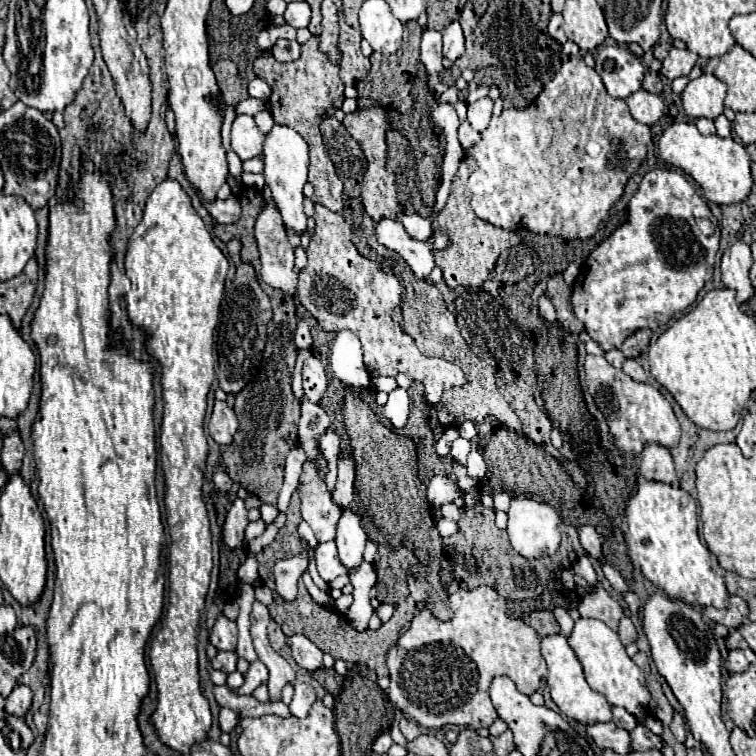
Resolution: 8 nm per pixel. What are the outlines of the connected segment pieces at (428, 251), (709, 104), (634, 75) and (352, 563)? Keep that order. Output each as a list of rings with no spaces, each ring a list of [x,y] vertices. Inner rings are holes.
[[[381,219],[375,225],[375,235],[381,245],[403,257],[403,261],[409,265],[409,269],[417,279],[425,281],[429,279],[429,273],[435,267],[433,251],[449,249],[447,233],[433,233],[429,239],[417,241],[409,237],[401,221],[391,221],[391,219]]]
[[[703,73],[701,77],[691,79],[683,89],[683,109],[689,117],[715,119],[723,113],[725,91],[727,89],[723,81],[719,81],[711,73]]]
[[[601,45],[595,53],[595,69],[611,97],[625,99],[641,89],[643,65],[623,45]]]
[[[343,509],[337,521],[335,543],[339,549],[339,559],[347,569],[353,569],[363,561],[365,541],[367,541],[367,535],[361,527],[359,517],[351,509]]]

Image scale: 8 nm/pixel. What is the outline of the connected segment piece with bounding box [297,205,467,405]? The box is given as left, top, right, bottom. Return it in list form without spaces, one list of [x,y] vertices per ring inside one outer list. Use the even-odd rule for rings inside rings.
[[[315,205],[315,215],[313,215],[317,227],[315,227],[315,235],[311,239],[311,243],[307,245],[307,265],[299,271],[299,285],[297,285],[297,299],[299,303],[317,319],[319,327],[323,331],[341,331],[341,329],[351,329],[359,335],[361,345],[363,345],[363,357],[365,357],[365,367],[369,371],[371,377],[377,375],[387,375],[387,377],[395,377],[397,373],[405,373],[407,377],[421,381],[425,387],[425,401],[429,405],[439,405],[441,403],[441,395],[445,389],[461,389],[465,387],[465,373],[459,365],[453,365],[445,359],[435,359],[435,357],[425,357],[415,341],[391,319],[391,311],[395,305],[399,305],[401,296],[404,294],[404,288],[391,273],[391,265],[389,263],[373,263],[365,257],[361,257],[355,249],[355,245],[351,243],[351,227],[347,225],[347,221],[343,219],[343,215],[333,213],[329,209],[325,209],[323,205]]]

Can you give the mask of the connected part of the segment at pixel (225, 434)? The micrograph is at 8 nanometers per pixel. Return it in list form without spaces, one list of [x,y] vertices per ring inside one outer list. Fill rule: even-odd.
[[[215,401],[213,415],[209,419],[209,435],[219,443],[219,445],[229,445],[233,441],[233,435],[237,433],[237,417],[233,409],[225,401]]]

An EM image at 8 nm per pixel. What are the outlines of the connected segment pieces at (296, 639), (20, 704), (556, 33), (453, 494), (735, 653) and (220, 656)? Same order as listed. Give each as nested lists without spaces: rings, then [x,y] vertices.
[[[305,635],[289,637],[289,645],[293,651],[293,659],[299,667],[307,669],[309,673],[323,667],[323,651],[315,643],[311,643]]]
[[[17,685],[11,695],[5,699],[5,711],[9,715],[15,715],[15,717],[25,717],[25,713],[31,709],[31,699],[33,699],[33,693],[27,685]]]
[[[555,13],[549,21],[549,35],[553,39],[557,39],[559,43],[567,43],[567,37],[565,37],[565,31],[563,31],[563,17],[559,13]]]
[[[435,475],[429,481],[427,487],[427,499],[433,507],[441,507],[445,503],[453,503],[453,499],[461,497],[461,489],[457,485],[457,481],[453,481],[447,475]]]
[[[733,649],[733,651],[729,651],[725,667],[731,673],[743,673],[745,669],[749,669],[749,661],[745,661],[745,655],[741,653],[741,649]]]
[[[219,651],[215,655],[215,659],[211,661],[213,669],[219,669],[219,671],[225,671],[225,673],[233,673],[237,669],[237,653],[233,651]]]

